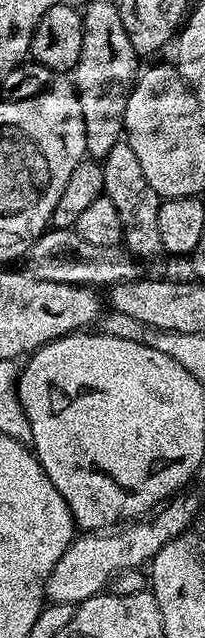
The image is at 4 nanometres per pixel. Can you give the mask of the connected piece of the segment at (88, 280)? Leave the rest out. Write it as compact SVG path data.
M50 228L35 240L35 244L27 255L28 273L36 278L51 280L52 282L66 282L72 286L87 286L90 288L104 288L118 286L121 282L136 282L142 277L138 259L134 258L124 245L100 246L87 244L83 236L79 236L76 229L58 230Z

